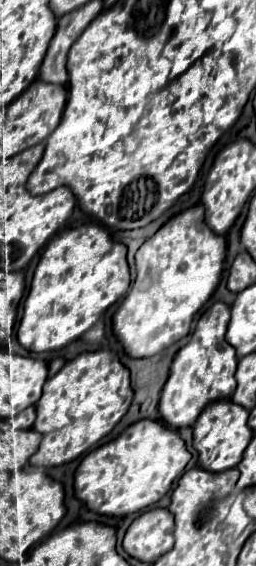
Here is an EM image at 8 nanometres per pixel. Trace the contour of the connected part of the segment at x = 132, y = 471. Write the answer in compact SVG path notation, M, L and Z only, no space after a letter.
M139 420L139 422L131 424L123 434L119 434L115 440L95 448L93 452L89 452L83 458L83 462L79 464L79 468L75 472L75 496L81 502L85 502L89 510L99 512L99 514L107 514L107 516L135 514L135 512L159 502L169 492L175 478L179 478L183 474L189 460L191 460L191 454L187 452L185 442L177 430L165 426L163 422L157 422L157 420Z

